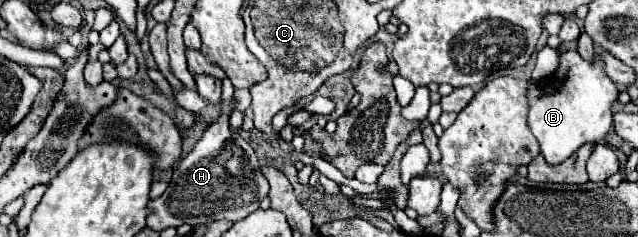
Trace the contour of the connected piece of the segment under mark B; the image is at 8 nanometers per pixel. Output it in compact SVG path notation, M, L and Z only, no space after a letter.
M566 51L560 55L560 67L568 67L560 89L542 91L534 81L528 81L528 127L550 165L564 163L584 143L604 141L612 127L612 105L618 99L618 87L604 71L604 61L598 53L588 61L578 51Z

